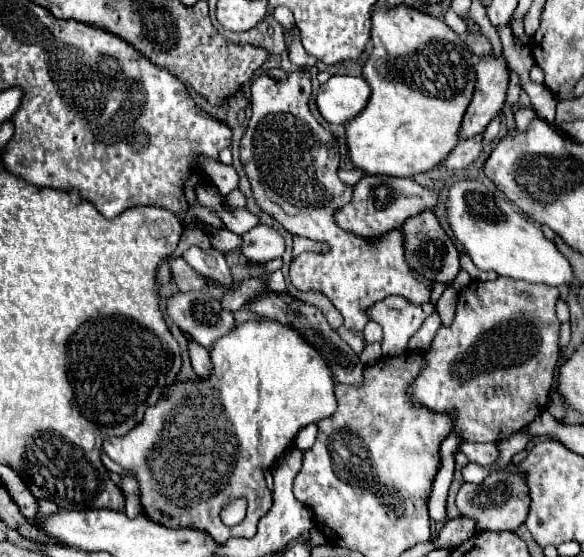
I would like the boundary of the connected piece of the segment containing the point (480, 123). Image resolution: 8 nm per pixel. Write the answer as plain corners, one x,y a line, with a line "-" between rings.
488,56
476,66
474,98
464,114
460,138
468,140
486,130
490,120
502,110
508,88
508,66
504,58

